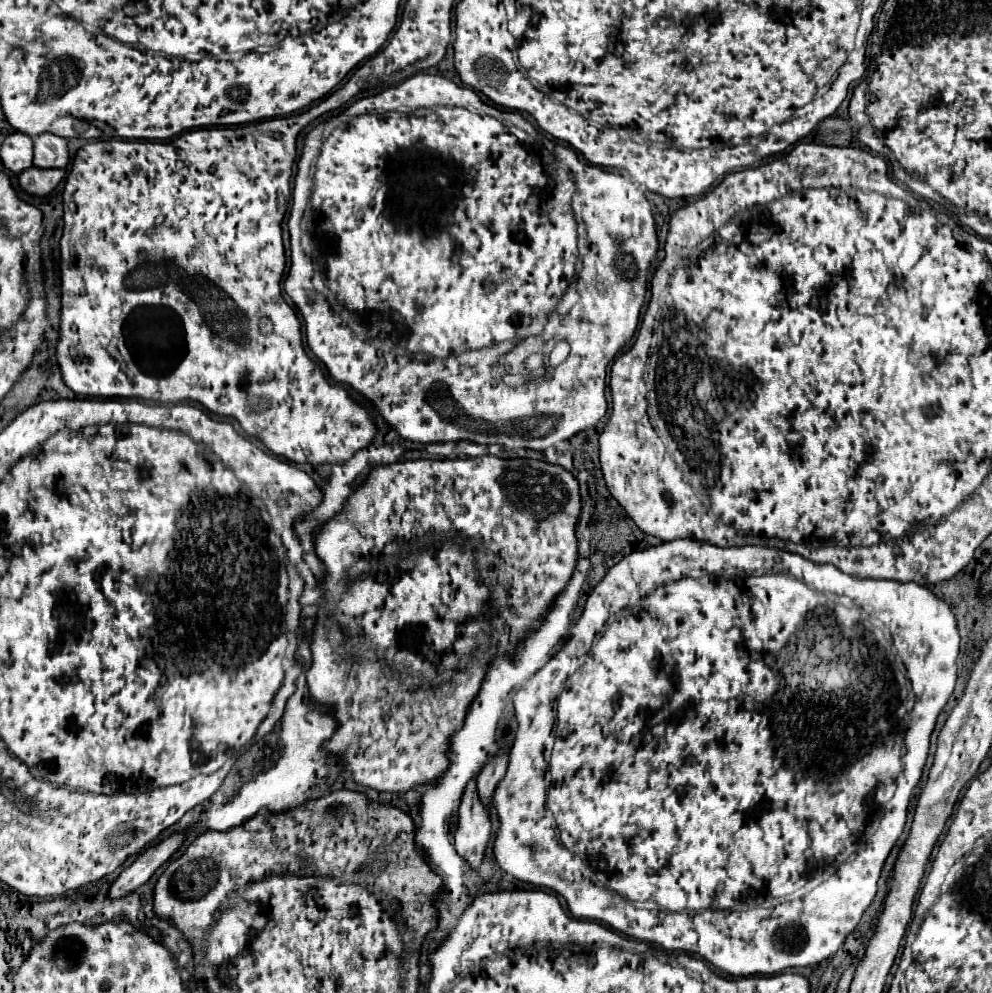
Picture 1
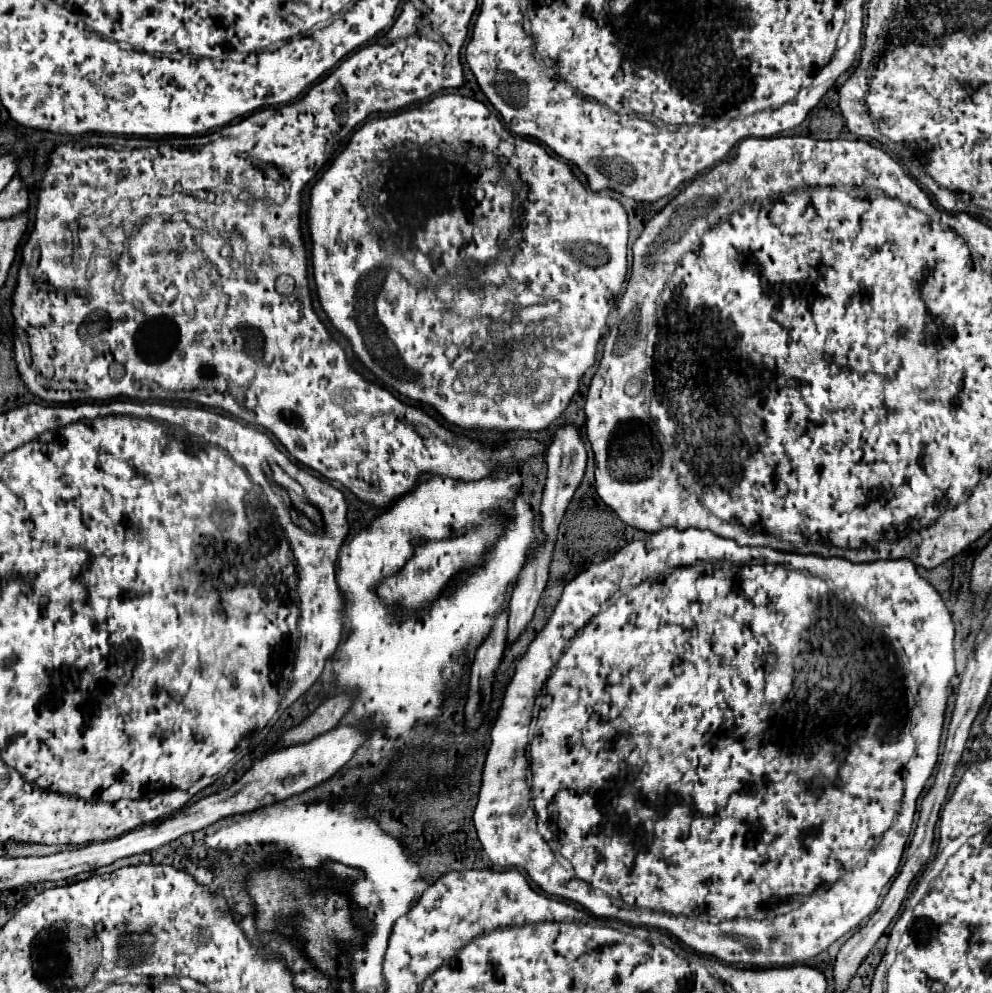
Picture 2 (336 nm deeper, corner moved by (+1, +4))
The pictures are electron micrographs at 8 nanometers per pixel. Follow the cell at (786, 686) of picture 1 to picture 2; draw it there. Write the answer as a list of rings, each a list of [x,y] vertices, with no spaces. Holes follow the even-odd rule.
[[[665,528],[661,532],[655,532],[651,538],[635,540],[635,542],[627,544],[625,548],[621,548],[613,558],[609,558],[601,564],[589,566],[587,570],[577,574],[565,586],[565,590],[563,590],[557,606],[553,608],[553,614],[549,616],[547,624],[535,636],[535,640],[529,644],[523,658],[517,662],[515,676],[511,678],[509,686],[505,688],[503,704],[499,708],[497,720],[495,720],[493,730],[491,730],[491,748],[487,752],[487,760],[485,760],[485,768],[483,768],[483,782],[481,782],[481,790],[479,790],[479,802],[477,802],[475,814],[473,814],[473,822],[475,822],[477,834],[479,834],[479,842],[483,844],[483,850],[487,852],[487,856],[491,858],[493,864],[499,864],[503,868],[525,870],[529,874],[529,878],[535,884],[539,884],[547,894],[571,900],[571,902],[587,908],[595,916],[617,918],[617,920],[629,922],[633,926],[661,928],[661,930],[677,936],[685,946],[689,946],[701,954],[715,956],[721,962],[749,964],[749,966],[785,966],[785,964],[795,964],[795,962],[803,962],[807,958],[813,958],[819,952],[827,950],[835,940],[839,940],[841,936],[845,936],[847,932],[857,928],[867,916],[871,916],[877,910],[883,888],[897,874],[897,868],[899,868],[899,862],[901,862],[901,856],[903,856],[909,832],[911,832],[917,798],[923,792],[925,782],[929,780],[929,776],[937,764],[939,738],[941,738],[941,730],[943,730],[943,714],[945,714],[945,704],[947,704],[947,696],[949,696],[947,686],[949,686],[951,678],[955,676],[953,636],[955,636],[955,628],[953,628],[953,620],[951,620],[949,610],[945,608],[937,590],[925,578],[921,578],[917,574],[917,568],[913,566],[911,560],[899,558],[899,560],[877,560],[877,562],[853,564],[845,558],[835,558],[835,556],[825,558],[819,554],[779,552],[773,548],[747,548],[747,546],[739,546],[735,540],[725,540],[725,538],[721,538],[709,530],[697,530],[697,528],[689,528],[685,532],[679,532],[675,528]],[[707,560],[711,560],[711,562],[709,564],[695,564],[695,562],[707,562]],[[719,560],[733,560],[735,564],[733,562],[719,562]],[[745,560],[755,560],[755,562],[745,562]],[[759,560],[769,560],[769,562],[759,562]],[[689,564],[695,564],[695,566],[689,566]],[[679,566],[689,566],[689,568],[679,568]],[[665,568],[675,568],[675,570],[671,574],[667,574],[661,582],[649,582],[649,576],[657,576],[657,572],[665,572]],[[641,582],[645,582],[645,584],[641,584]],[[637,584],[639,584],[639,588],[635,588]],[[619,590],[629,590],[629,592],[619,592]],[[613,594],[617,594],[617,596],[613,596]],[[611,596],[613,596],[613,600],[611,600]],[[599,608],[601,608],[601,612],[599,612]],[[737,630],[751,630],[751,632],[737,632]],[[753,630],[757,630],[757,632],[753,632]],[[823,630],[835,632],[835,640],[843,640],[843,646],[851,646],[851,652],[857,654],[857,662],[855,662],[855,656],[847,656],[847,652],[843,652],[841,644],[835,644],[835,640],[831,640],[831,632],[823,632]],[[567,644],[569,644],[569,648],[565,648]],[[559,656],[561,656],[561,660],[559,660]],[[555,662],[557,662],[557,668],[553,668]],[[859,662],[865,664],[871,674],[865,674],[863,668],[859,668]],[[551,668],[553,668],[553,676],[549,676]],[[635,668],[639,668],[639,672]],[[869,678],[873,680],[875,690],[877,690],[875,692],[875,708],[871,702],[873,690],[867,688],[867,686],[871,686]],[[543,684],[545,684],[545,694],[543,694],[541,708],[537,714],[535,730],[531,734],[531,754],[529,754],[529,762],[527,762],[531,710],[533,710],[535,698],[541,692]],[[914,706],[915,708],[913,708]],[[873,712],[875,712],[875,716],[873,716]],[[845,742],[857,742],[857,744],[845,746]],[[841,746],[845,746],[845,756],[841,756]],[[595,752],[597,752],[597,756],[595,756]],[[837,756],[841,756],[841,760],[837,760]],[[911,756],[913,756],[913,760],[909,760]],[[829,764],[839,764],[837,772],[821,778],[822,772],[831,770]],[[906,765],[907,774],[905,774]],[[527,766],[531,768],[531,776],[533,776],[531,788],[527,786],[527,778],[525,778]],[[609,772],[613,772],[613,774],[609,774]],[[615,784],[617,784],[617,788],[633,788],[635,796],[627,794],[623,790],[621,792],[617,790],[617,794],[611,794],[609,788]],[[813,786],[815,786],[815,790],[817,788],[819,790],[813,792]],[[904,788],[905,796],[903,796]],[[531,798],[533,798],[535,812],[531,808]],[[803,802],[805,802],[805,808],[803,808]],[[603,804],[605,804],[605,812],[603,812]],[[791,806],[801,806],[799,810],[803,810],[803,812],[789,812],[789,810],[793,810]],[[895,816],[897,816],[897,820],[895,820]],[[537,818],[543,820],[547,824],[547,828],[553,832],[553,842],[555,842],[555,848],[561,856],[557,856],[549,848],[545,838],[537,832]],[[893,820],[895,820],[895,824],[893,824]],[[891,824],[893,824],[893,828],[891,828]],[[637,830],[643,830],[639,834],[641,838],[637,838]],[[885,830],[889,830],[889,832],[885,832]],[[715,838],[721,838],[721,840],[715,840]],[[817,888],[827,888],[827,890],[817,892]],[[605,894],[609,894],[609,896],[605,896]],[[805,896],[809,896],[809,898],[805,900]],[[613,900],[621,900],[623,904],[615,904]],[[625,904],[629,904],[629,906],[625,906]],[[785,904],[793,904],[793,906],[801,904],[801,906],[787,912],[787,914],[779,914],[775,918],[757,920],[757,916],[775,914],[775,908],[783,908]],[[665,912],[673,912],[673,914],[665,914]],[[685,916],[697,918],[697,920],[685,920]],[[735,918],[741,918],[741,920],[751,918],[751,920],[741,922]],[[701,920],[727,920],[727,922],[711,924],[711,922],[701,922]]]

